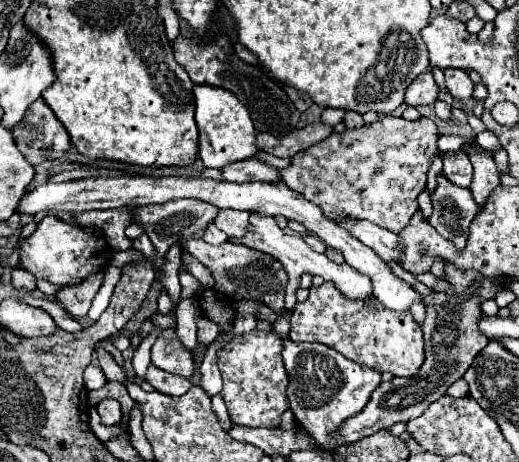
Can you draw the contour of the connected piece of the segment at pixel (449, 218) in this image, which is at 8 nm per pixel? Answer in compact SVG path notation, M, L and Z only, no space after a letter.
M438 173L438 185L432 191L432 207L430 225L462 251L466 247L470 221L480 211L472 191L450 183L446 175Z

